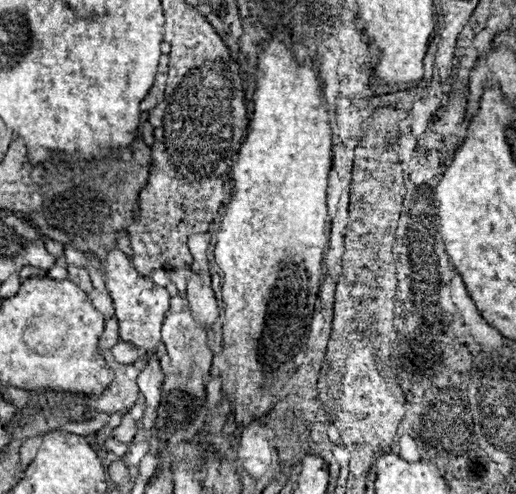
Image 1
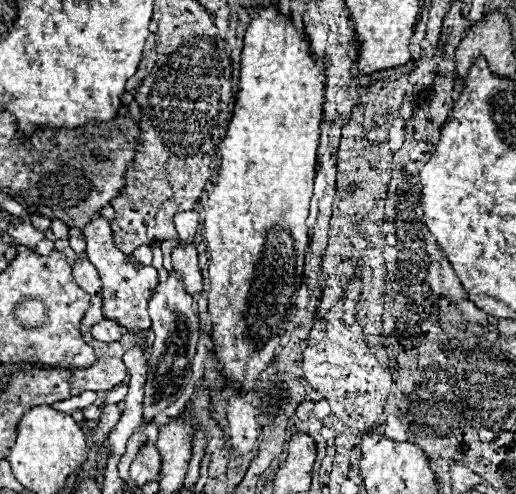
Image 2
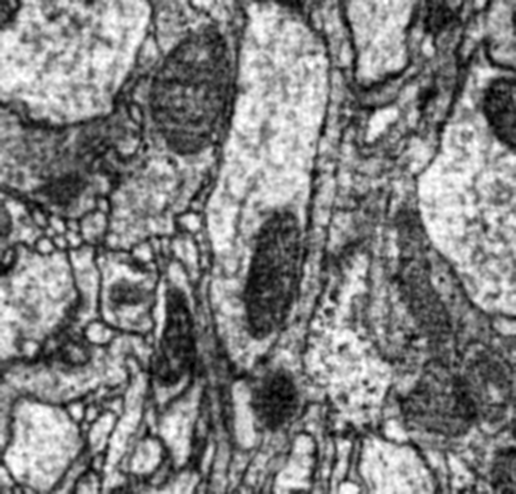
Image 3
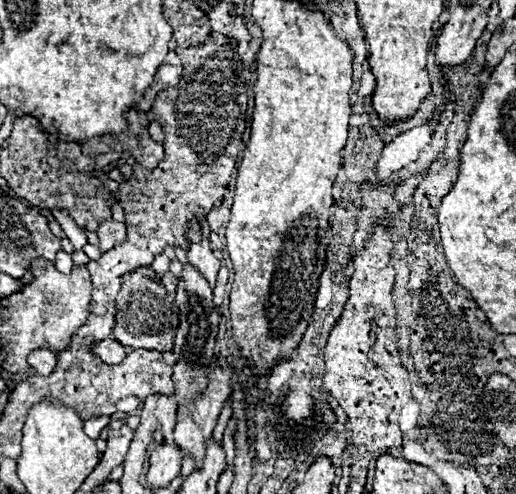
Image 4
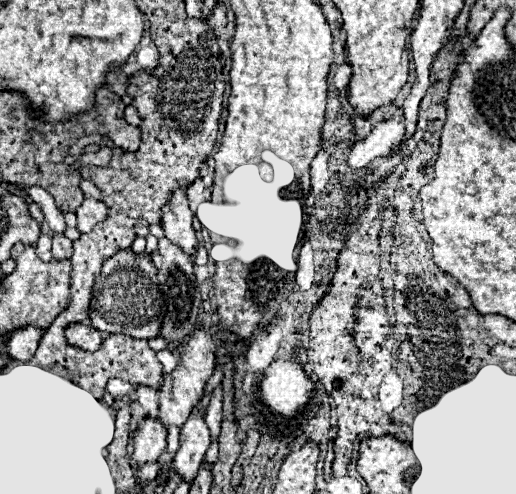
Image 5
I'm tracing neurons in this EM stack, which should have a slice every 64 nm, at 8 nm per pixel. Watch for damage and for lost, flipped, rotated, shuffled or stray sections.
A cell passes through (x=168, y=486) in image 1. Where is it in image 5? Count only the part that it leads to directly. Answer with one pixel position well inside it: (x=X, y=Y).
(x=150, y=437)

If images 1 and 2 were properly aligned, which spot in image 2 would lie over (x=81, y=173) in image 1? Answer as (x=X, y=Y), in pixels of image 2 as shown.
(x=68, y=150)

